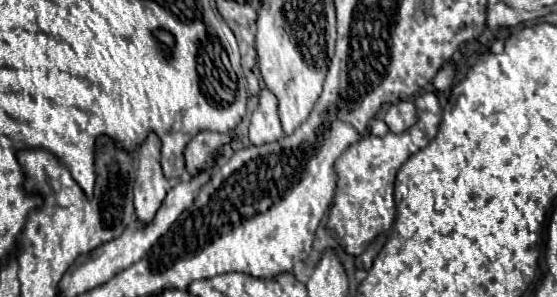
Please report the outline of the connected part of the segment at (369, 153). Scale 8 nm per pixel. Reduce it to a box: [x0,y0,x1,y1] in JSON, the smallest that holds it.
[327,93,441,255]

